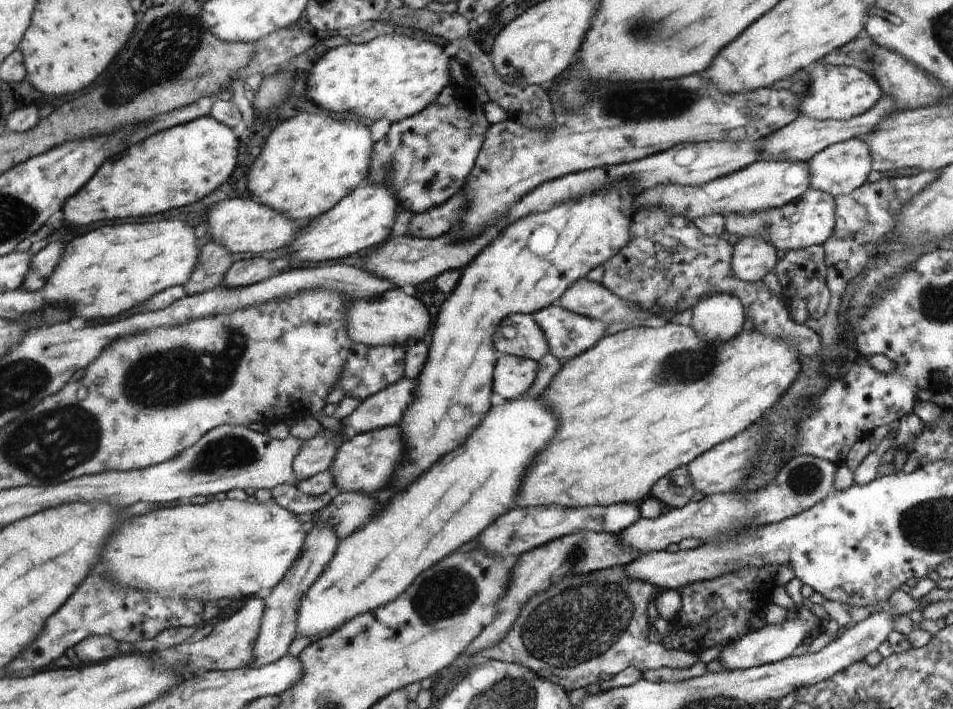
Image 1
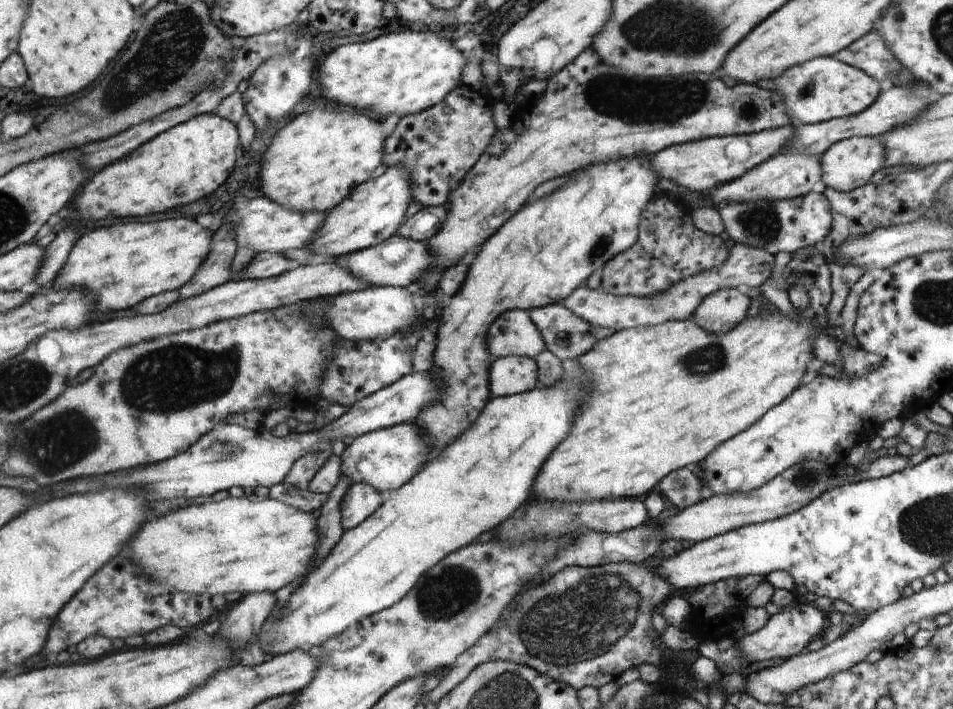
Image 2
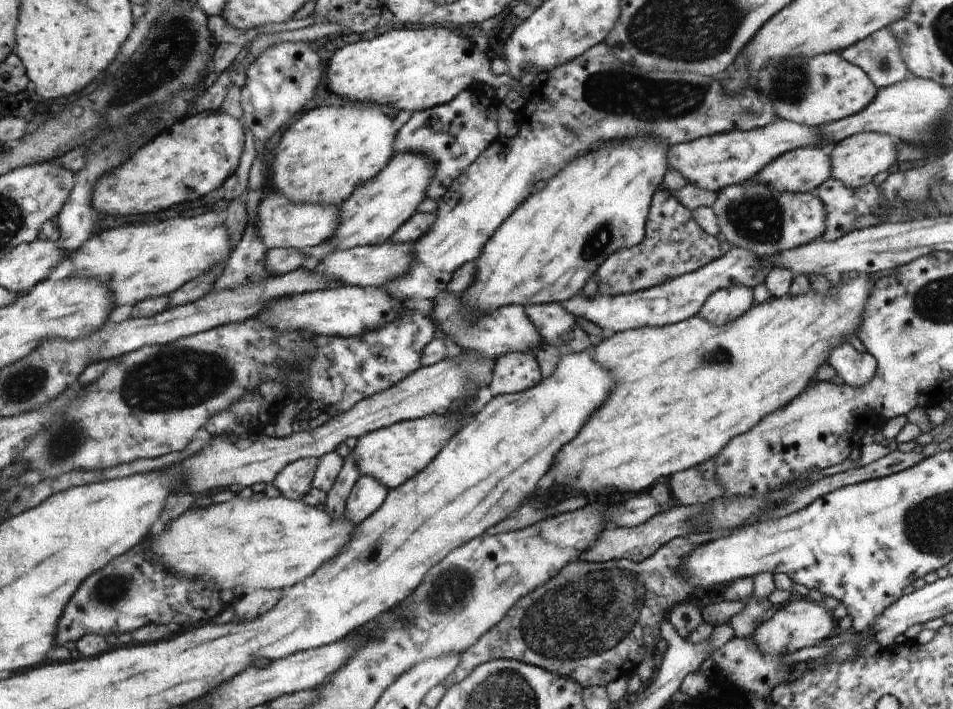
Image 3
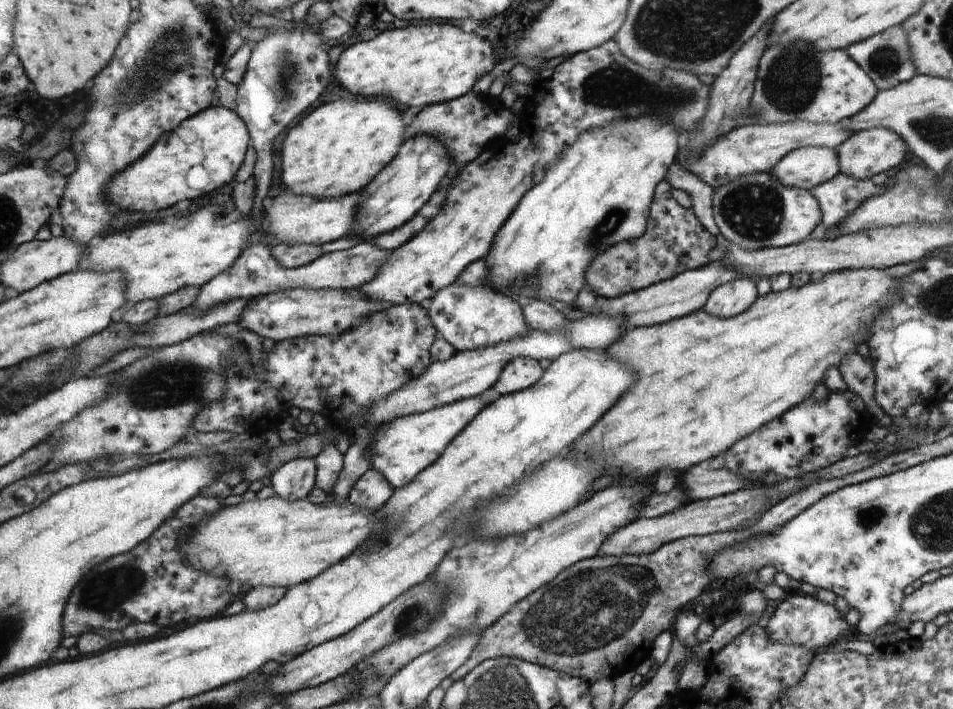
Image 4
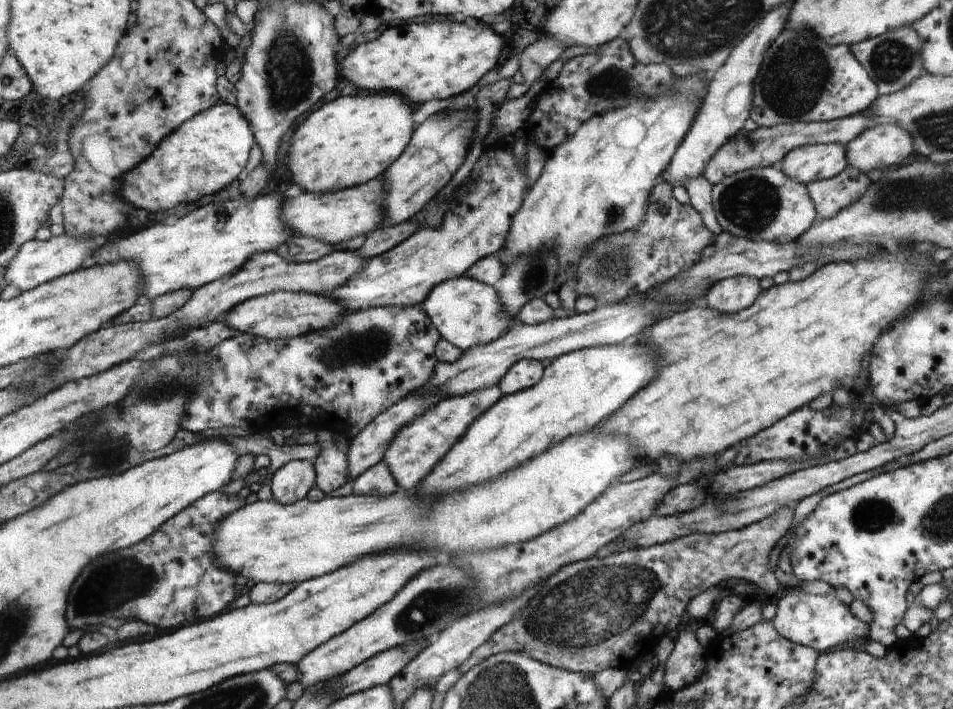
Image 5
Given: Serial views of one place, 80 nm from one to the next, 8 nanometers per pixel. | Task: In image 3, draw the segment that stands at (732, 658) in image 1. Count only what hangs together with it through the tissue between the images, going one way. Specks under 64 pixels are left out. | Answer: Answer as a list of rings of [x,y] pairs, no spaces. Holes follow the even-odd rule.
[[[802,600],[789,601],[785,605],[776,608],[775,614],[765,622],[760,623],[753,632],[754,644],[764,653],[771,655],[786,655],[796,652],[806,646],[815,646],[831,635],[837,628],[832,611],[827,610],[822,603]]]

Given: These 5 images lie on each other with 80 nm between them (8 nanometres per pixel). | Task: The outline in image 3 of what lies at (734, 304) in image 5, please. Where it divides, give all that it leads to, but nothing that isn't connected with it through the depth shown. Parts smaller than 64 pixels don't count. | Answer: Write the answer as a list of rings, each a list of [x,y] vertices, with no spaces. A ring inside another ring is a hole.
[[[733,286],[713,292],[702,305],[700,315],[717,327],[740,318],[754,302],[753,289]]]

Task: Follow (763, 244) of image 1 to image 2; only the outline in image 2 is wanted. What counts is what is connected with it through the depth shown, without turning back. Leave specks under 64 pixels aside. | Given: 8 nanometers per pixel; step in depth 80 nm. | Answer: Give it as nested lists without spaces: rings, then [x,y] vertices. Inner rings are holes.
[[[736,243],[725,263],[711,271],[700,273],[681,283],[676,283],[670,290],[651,297],[633,297],[632,295],[613,295],[599,289],[591,289],[581,284],[562,304],[576,316],[589,322],[594,327],[603,326],[619,331],[637,326],[654,326],[666,321],[682,321],[695,311],[701,300],[718,289],[742,288],[749,290],[760,287],[770,278],[775,268],[775,256],[765,248],[756,248]]]

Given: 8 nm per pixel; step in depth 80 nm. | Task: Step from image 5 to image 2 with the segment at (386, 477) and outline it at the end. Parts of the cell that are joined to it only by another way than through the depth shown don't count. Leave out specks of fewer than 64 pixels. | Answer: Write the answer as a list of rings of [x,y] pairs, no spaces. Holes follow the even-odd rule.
[[[356,483],[347,488],[340,501],[341,525],[344,531],[353,529],[372,515],[382,504],[380,493],[366,483]]]

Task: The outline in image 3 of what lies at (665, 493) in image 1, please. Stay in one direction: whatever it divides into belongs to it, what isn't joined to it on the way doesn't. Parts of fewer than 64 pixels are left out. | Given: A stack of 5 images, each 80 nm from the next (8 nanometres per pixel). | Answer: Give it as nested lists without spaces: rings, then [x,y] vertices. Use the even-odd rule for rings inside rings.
[[[696,467],[670,475],[667,484],[671,490],[673,502],[686,506],[706,505],[725,494],[716,476],[706,480],[700,476]]]

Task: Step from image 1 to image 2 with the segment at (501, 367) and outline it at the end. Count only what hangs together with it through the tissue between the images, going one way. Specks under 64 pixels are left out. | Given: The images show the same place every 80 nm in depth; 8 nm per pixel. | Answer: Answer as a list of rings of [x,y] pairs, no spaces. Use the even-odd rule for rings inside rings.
[[[496,357],[489,368],[489,391],[496,397],[525,393],[537,388],[537,376],[537,364],[532,357]]]

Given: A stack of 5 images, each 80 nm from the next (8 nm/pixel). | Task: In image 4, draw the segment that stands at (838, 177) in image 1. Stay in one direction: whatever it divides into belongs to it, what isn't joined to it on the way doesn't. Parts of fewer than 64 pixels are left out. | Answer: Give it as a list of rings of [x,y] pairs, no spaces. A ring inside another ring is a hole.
[[[872,128],[852,133],[835,151],[840,173],[856,180],[871,180],[872,176],[898,168],[908,148],[897,132],[885,128]]]

